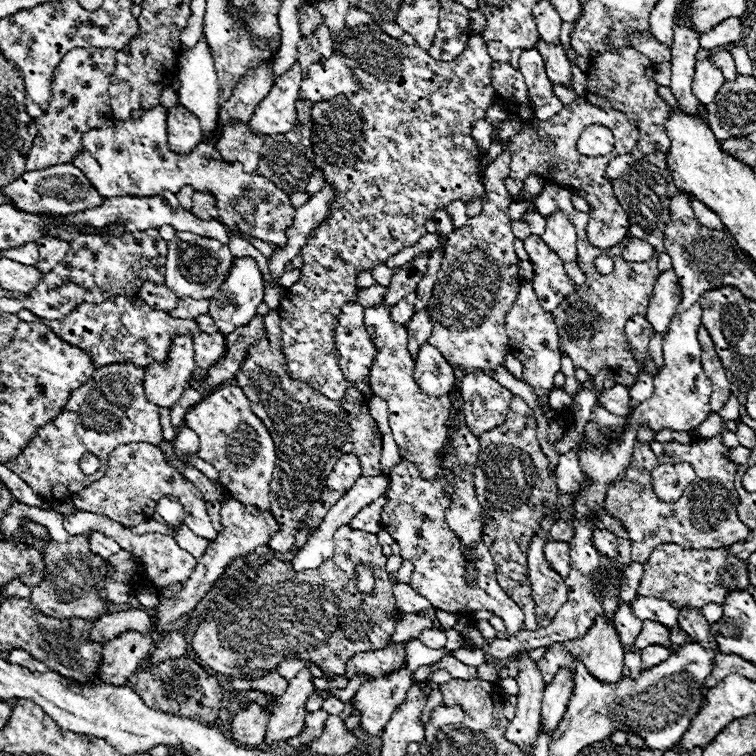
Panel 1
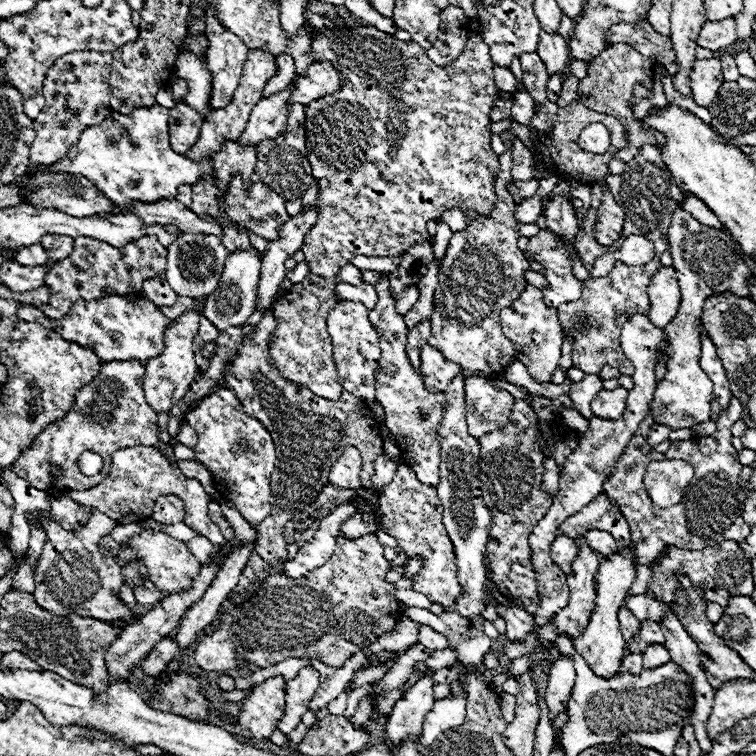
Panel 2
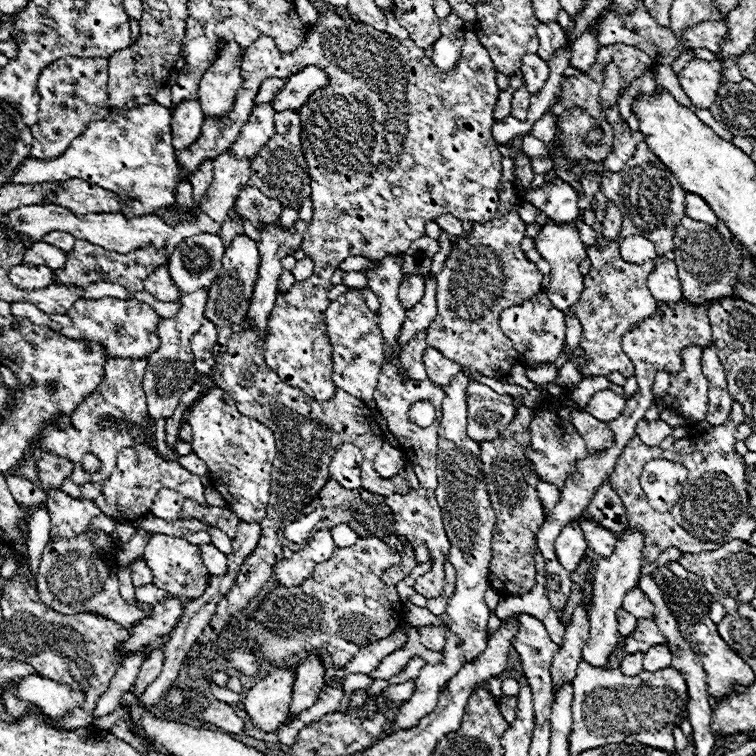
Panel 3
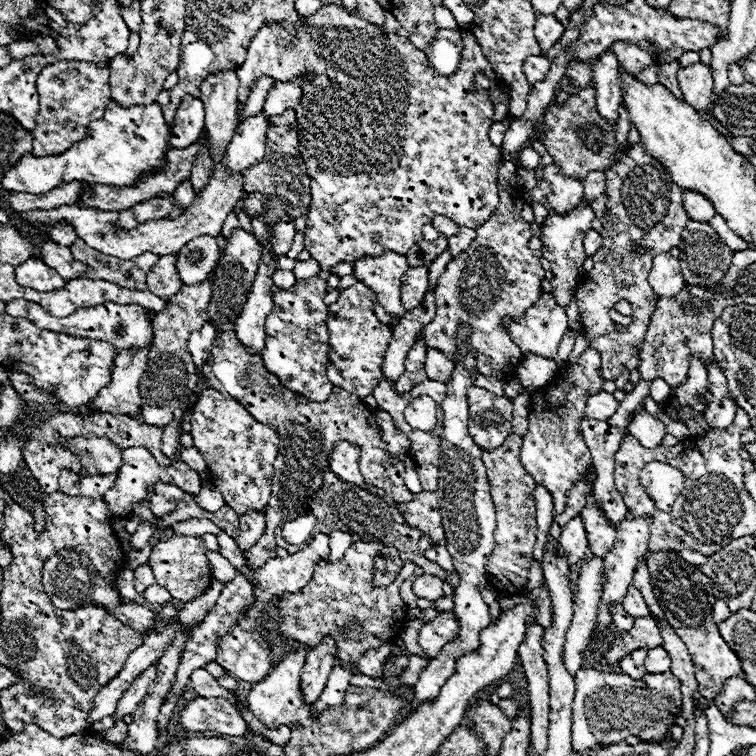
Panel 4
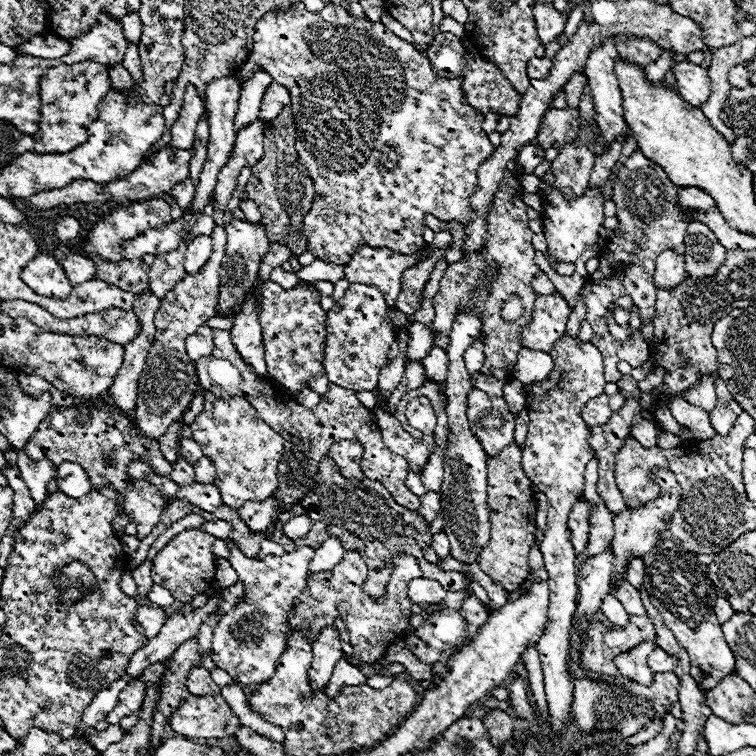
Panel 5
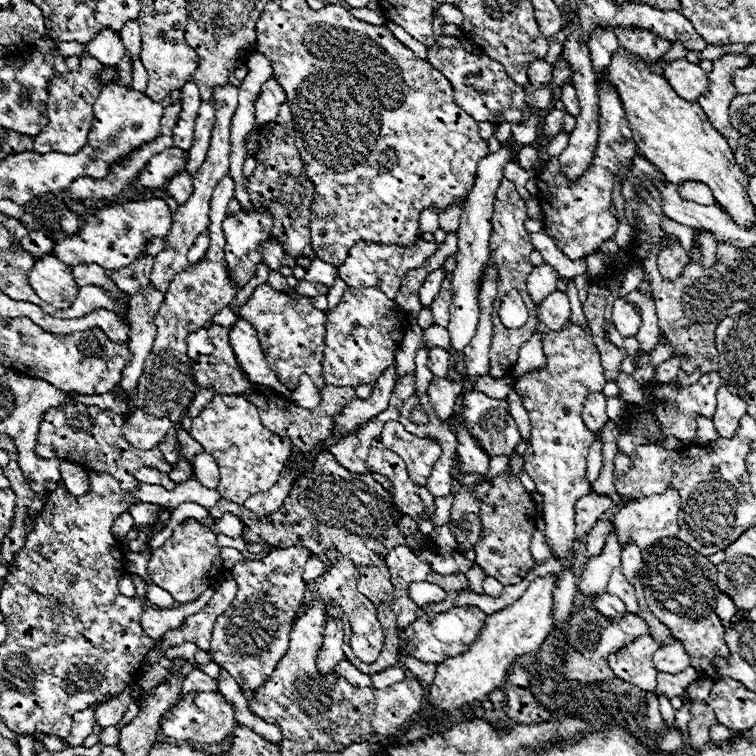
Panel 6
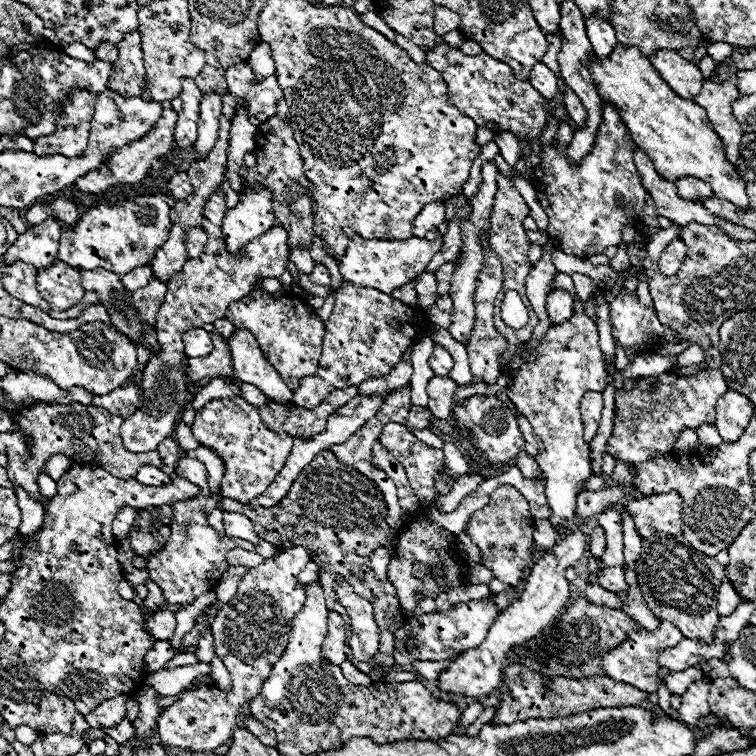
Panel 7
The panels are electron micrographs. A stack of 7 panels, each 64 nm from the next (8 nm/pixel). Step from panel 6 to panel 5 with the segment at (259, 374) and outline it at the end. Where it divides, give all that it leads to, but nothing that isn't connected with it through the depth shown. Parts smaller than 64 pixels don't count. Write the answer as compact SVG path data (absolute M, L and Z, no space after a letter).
M254 294L248 298L242 312L234 318L230 334L232 334L232 344L236 346L236 350L244 358L244 362L248 362L252 366L252 370L256 374L260 374L260 378L272 380L272 376L268 374L266 362L264 362L262 328L258 324L258 312L254 308Z

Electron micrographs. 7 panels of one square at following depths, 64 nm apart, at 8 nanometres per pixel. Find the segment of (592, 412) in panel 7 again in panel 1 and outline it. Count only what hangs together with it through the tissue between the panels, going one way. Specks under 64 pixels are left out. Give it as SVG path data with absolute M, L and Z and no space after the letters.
M616 384L614 388L602 392L602 396L596 400L598 406L606 408L608 412L616 414L616 416L626 416L630 410L630 396L628 396L628 388L622 384Z

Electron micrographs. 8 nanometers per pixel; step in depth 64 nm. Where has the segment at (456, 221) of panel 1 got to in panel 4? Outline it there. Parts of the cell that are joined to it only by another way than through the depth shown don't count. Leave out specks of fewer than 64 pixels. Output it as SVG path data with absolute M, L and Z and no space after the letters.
M436 216L436 218L432 220L432 226L434 226L440 234L444 234L444 236L454 236L454 234L458 234L458 224L452 222L450 218L444 218L444 216Z

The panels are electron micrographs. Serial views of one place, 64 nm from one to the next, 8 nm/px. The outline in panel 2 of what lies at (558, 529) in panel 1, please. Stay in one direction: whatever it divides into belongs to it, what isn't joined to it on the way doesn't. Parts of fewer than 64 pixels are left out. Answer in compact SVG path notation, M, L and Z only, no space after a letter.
M606 492L598 494L588 506L584 506L580 514L574 514L572 518L568 518L560 526L558 534L574 536L574 532L584 534L590 528L600 528L600 530L610 532L616 538L620 550L630 544L628 522L624 520L624 516L620 514L620 508L608 498Z

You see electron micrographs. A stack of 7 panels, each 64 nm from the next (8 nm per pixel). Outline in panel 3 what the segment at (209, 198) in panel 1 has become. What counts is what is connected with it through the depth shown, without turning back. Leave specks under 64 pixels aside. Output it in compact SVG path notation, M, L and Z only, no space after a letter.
M212 160L202 162L202 164L192 172L192 176L190 176L188 180L190 180L192 188L194 188L194 202L200 202L200 200L206 196L208 186L212 184Z

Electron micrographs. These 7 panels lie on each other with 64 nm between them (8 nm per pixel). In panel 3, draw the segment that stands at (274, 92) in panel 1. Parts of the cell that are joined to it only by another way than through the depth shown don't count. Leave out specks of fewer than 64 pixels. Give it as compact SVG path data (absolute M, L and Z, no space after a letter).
M260 104L248 116L248 122L240 128L236 142L230 146L230 152L240 160L252 160L274 136L274 110L270 104Z

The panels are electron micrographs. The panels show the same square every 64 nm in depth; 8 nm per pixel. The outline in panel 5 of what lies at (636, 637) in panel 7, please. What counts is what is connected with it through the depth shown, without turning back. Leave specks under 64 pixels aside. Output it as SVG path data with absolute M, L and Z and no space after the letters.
M644 640L644 642L640 642L640 646L624 652L624 654L618 654L612 662L616 664L620 676L634 680L642 686L650 686L654 680L654 674L648 668L648 654L652 654L652 650L656 650L656 648L658 646L652 640Z

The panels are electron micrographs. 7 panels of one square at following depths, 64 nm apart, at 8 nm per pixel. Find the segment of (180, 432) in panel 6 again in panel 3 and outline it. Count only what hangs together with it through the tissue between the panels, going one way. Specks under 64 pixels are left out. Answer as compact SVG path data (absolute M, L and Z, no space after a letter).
M190 452L190 454L186 454L186 456L178 456L178 462L188 470L188 472L192 472L192 474L196 474L196 476L208 476L208 466L204 464L204 462L200 462L200 458L194 454L194 452Z

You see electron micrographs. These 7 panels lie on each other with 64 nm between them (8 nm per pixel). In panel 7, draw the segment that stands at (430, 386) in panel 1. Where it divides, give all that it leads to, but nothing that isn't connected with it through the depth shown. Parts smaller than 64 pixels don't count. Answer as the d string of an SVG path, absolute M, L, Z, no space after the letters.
M438 344L434 346L434 352L430 356L430 368L434 370L436 376L448 376L448 372L452 370L454 360L450 356L450 352L446 348L440 348Z

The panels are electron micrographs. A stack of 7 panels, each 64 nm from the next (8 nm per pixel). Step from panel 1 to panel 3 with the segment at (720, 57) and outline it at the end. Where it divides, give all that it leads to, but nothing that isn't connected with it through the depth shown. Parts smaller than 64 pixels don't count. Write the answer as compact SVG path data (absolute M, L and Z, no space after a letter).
M730 58L724 62L724 78L726 78L726 82L740 82L742 80L742 72L740 72L736 60Z

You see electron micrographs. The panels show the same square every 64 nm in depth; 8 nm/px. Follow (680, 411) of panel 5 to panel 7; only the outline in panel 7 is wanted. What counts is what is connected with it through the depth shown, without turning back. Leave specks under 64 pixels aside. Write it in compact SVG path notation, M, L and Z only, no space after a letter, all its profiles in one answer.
M702 424L702 426L698 426L698 434L700 434L700 444L702 446L718 446L718 444L722 444L722 438L720 438L716 426Z

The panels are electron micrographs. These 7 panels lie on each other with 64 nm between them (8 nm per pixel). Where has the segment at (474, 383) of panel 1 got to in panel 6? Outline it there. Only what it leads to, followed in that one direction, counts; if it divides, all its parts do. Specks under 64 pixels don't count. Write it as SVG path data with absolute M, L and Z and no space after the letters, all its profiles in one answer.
M468 392L462 398L460 414L462 414L464 426L468 428L472 438L476 438L480 442L480 446L484 448L484 452L490 458L492 456L510 456L516 450L516 446L520 444L520 440L522 440L520 432L518 432L518 426L516 426L514 418L508 412L508 402L506 400L488 398L482 392Z

